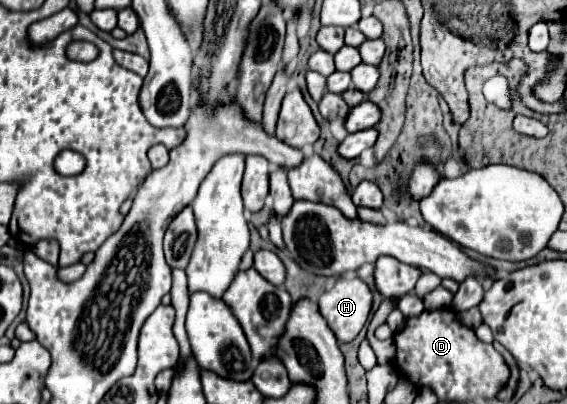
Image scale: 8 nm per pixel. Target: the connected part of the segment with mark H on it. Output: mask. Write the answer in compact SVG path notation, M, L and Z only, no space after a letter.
M339 278L335 286L329 292L321 294L319 298L319 312L327 320L329 328L333 330L339 342L351 342L361 332L361 328L367 322L369 310L371 310L371 290L361 278Z

